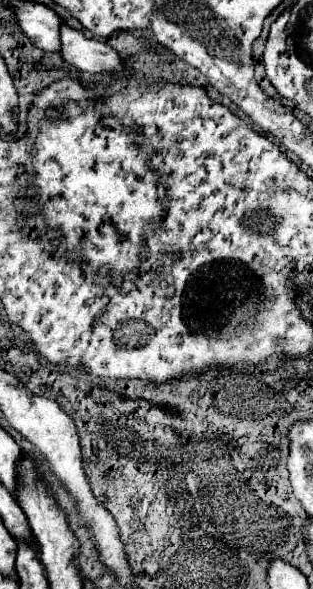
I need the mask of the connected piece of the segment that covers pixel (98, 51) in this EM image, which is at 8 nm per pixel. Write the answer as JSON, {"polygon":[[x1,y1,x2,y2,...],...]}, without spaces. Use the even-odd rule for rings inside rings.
{"polygon":[[68,25,60,27,62,41,62,59,80,71,102,73,102,71,120,71,120,55,106,43,98,39,88,39,82,31,76,31]]}

